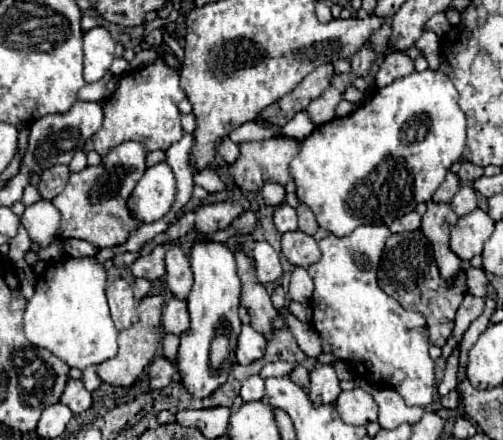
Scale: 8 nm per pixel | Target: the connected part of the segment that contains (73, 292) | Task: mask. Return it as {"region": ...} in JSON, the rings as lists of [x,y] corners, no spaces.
{"region":[[[65,257],[59,265],[47,265],[25,309],[25,337],[77,369],[99,365],[115,357],[117,329],[109,315],[105,281],[105,269],[93,257]]]}

